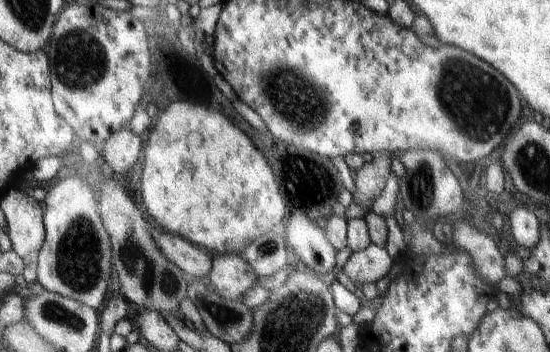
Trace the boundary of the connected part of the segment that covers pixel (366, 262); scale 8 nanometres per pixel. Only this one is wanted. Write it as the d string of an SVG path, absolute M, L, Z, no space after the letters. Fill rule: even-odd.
M371 243L365 249L355 251L335 272L335 277L344 274L355 285L377 283L391 269L394 261L384 247Z

